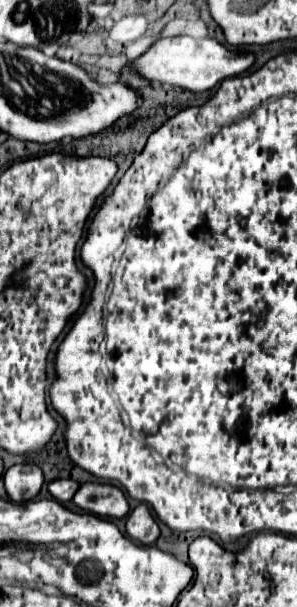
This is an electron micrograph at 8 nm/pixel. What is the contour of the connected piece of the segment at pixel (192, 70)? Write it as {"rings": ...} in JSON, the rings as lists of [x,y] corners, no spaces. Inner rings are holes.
{"rings":[[[191,36],[159,38],[141,58],[133,62],[133,66],[145,78],[169,86],[181,86],[191,92],[207,92],[225,78],[243,74],[253,64],[255,64],[255,54],[251,52],[235,52],[213,38],[191,38]]]}

